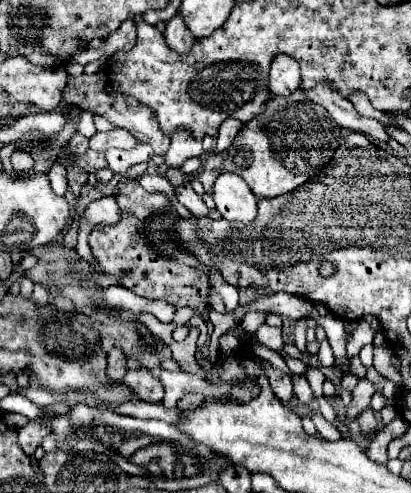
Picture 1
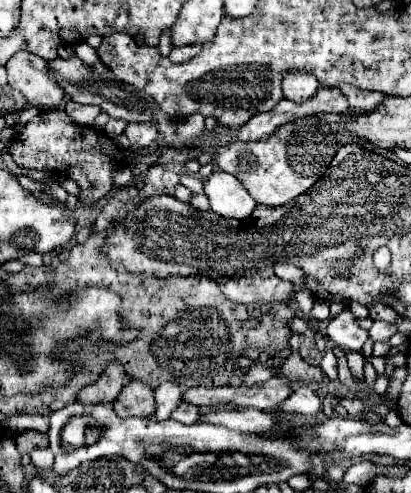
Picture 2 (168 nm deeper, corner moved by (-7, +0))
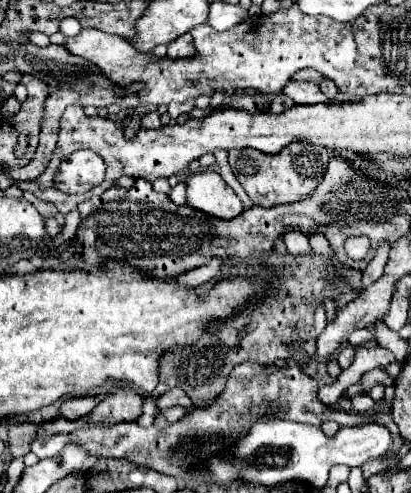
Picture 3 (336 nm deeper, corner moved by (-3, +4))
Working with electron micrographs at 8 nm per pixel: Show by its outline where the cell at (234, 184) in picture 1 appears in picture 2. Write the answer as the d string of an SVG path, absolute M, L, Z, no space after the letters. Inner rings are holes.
M213 172L205 182L205 196L215 214L243 220L251 216L257 202L247 194L243 184L227 172Z

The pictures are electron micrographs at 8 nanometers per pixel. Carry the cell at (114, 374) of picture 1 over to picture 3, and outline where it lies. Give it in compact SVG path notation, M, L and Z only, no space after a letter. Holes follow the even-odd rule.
M85 396L85 398L69 398L61 404L59 408L59 416L65 416L69 420L75 420L75 418L81 418L81 416L87 416L95 406L99 404L99 398L97 396Z

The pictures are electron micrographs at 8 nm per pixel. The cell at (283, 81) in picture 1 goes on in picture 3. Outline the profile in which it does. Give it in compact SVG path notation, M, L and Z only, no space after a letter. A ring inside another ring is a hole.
M291 80L283 88L283 92L295 102L295 104L315 104L315 102L327 102L327 96L319 90L313 82L299 82Z

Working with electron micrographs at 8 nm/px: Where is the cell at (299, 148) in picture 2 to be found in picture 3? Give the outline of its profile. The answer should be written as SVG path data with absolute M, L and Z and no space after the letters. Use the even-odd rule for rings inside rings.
M291 142L291 146L285 146L281 154L263 154L259 150L231 150L229 152L229 164L233 168L233 174L237 176L239 184L247 192L247 196L253 200L255 206L277 206L277 204L289 204L305 198L315 190L315 186L321 182L327 160L329 160L327 148L313 148L311 144L303 142Z

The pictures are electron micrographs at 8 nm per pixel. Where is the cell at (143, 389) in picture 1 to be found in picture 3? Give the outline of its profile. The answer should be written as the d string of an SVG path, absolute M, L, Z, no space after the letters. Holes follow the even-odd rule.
M117 388L113 394L105 396L93 412L87 416L91 422L129 422L137 420L143 410L143 396L137 394L133 388Z

